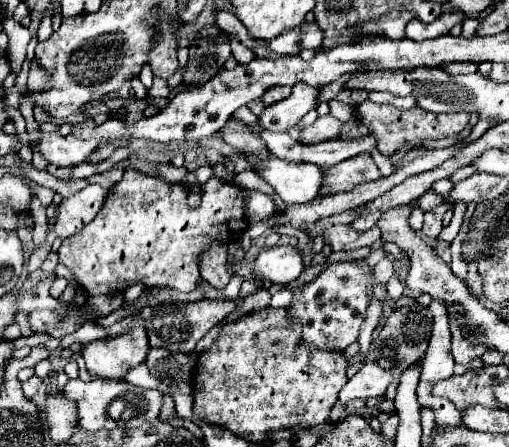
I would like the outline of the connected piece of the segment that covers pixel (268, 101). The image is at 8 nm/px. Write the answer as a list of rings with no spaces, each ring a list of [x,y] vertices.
[[[281,86],[281,88],[269,88],[265,94],[263,94],[263,102],[265,102],[265,106],[271,106],[271,104],[275,104],[275,102],[279,102],[279,100],[283,100],[283,98],[287,98],[291,94],[291,88],[289,86]]]

